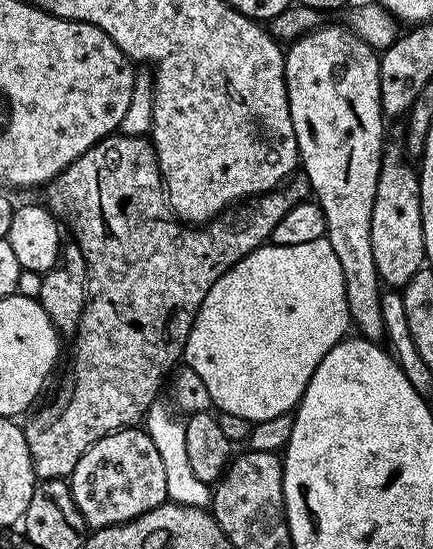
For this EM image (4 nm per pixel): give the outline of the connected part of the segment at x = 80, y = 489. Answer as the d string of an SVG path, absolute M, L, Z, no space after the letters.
M140 427L117 429L98 439L78 459L70 484L74 503L78 503L85 526L92 531L132 521L169 500L165 466L150 435Z

